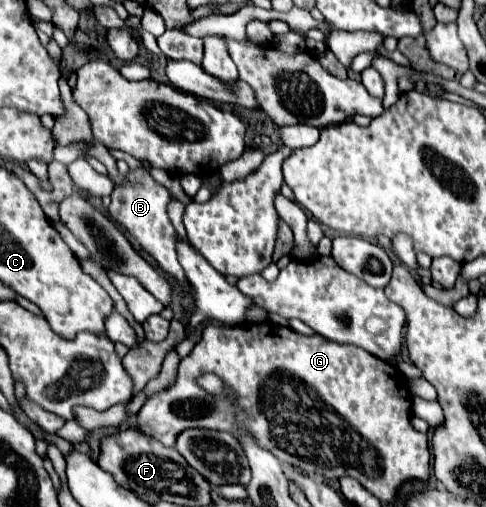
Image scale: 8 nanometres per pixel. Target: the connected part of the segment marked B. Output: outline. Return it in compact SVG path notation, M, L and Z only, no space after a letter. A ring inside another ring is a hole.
M130 169L130 173L126 177L128 177L128 183L122 187L114 187L114 191L112 191L112 203L108 207L112 219L116 219L120 225L124 225L134 235L134 239L140 243L140 247L156 259L156 263L160 265L160 269L164 273L172 275L184 289L188 289L190 285L176 259L176 231L166 213L166 205L172 199L172 195L168 193L166 187L158 185L142 169L136 169L136 171Z

